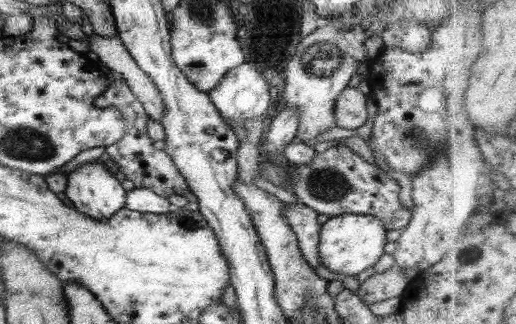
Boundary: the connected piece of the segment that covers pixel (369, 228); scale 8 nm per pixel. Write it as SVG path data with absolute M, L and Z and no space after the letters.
M343 214L330 217L321 224L319 232L318 256L326 268L339 275L358 276L367 268L373 267L385 254L387 228L372 215Z

